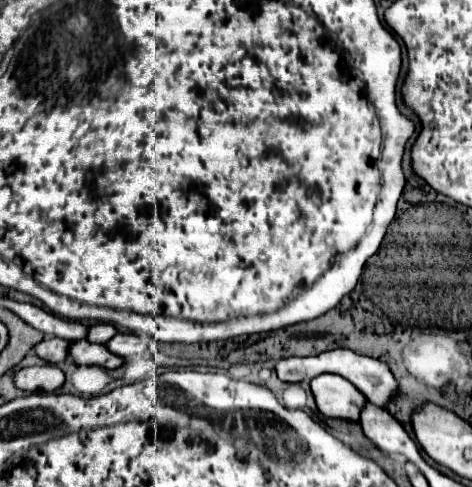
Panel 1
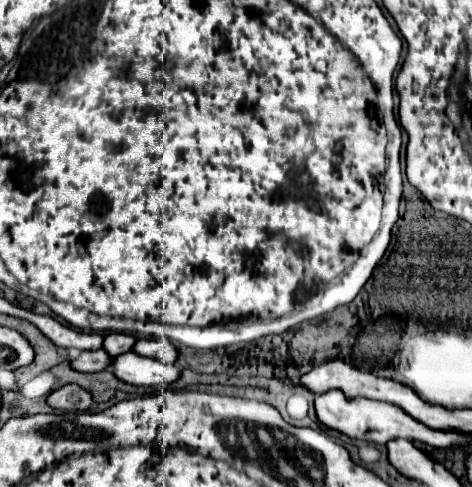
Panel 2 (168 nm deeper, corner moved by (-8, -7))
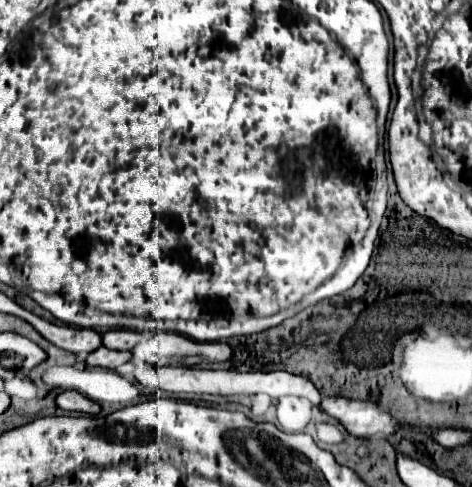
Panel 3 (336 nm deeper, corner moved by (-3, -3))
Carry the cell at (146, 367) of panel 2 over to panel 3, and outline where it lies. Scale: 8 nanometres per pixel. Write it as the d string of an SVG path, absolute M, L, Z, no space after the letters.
M139 364L133 372L133 378L141 384L141 386L149 386L149 388L159 388L163 392L195 392L195 394L221 394L221 396L231 396L231 394L269 394L271 398L279 398L279 396L303 396L309 398L309 402L313 406L319 406L321 402L321 394L317 390L317 386L305 378L305 376L297 376L297 374L289 374L289 372L235 372L235 370L201 370L201 368L187 368L187 366L167 366L167 368L159 368L159 366L149 366L149 364Z

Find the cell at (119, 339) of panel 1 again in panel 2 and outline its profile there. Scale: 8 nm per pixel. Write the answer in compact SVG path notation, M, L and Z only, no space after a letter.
M142 338L136 342L134 352L146 358L156 358L164 364L174 364L178 358L178 350L168 338Z

